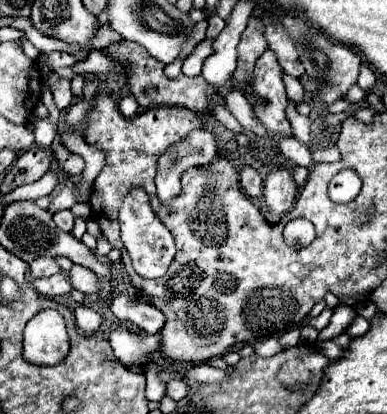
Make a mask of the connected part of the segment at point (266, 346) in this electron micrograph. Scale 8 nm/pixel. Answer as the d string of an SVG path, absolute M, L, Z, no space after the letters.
M277 339L258 341L253 347L255 347L255 353L261 355L261 357L271 357L271 355L275 355L275 353L281 351L281 345L279 345Z

